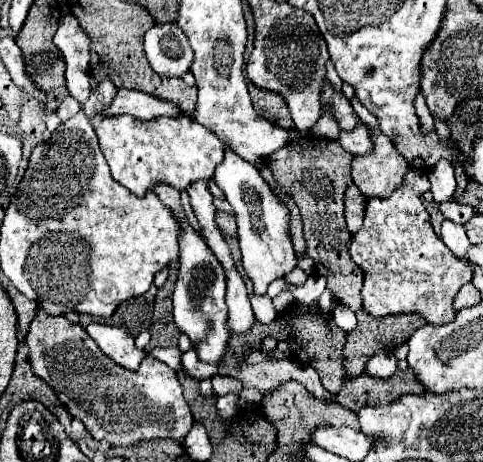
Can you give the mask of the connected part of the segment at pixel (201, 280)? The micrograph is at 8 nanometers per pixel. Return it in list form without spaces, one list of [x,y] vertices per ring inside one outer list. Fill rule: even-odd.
[[[155,183],[155,195],[173,209],[179,225],[181,225],[181,235],[179,235],[179,277],[175,283],[173,291],[173,319],[175,325],[181,333],[185,333],[193,349],[197,351],[197,357],[203,363],[219,365],[221,359],[227,353],[229,345],[229,327],[227,327],[227,305],[225,305],[225,289],[227,289],[227,279],[225,271],[219,261],[215,261],[213,251],[207,247],[207,243],[195,233],[195,229],[189,225],[187,215],[179,203],[179,191],[167,187],[167,183]]]

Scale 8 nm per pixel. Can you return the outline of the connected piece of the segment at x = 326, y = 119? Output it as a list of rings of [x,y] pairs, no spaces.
[[[323,111],[323,115],[319,117],[319,121],[315,123],[315,135],[317,137],[329,137],[329,139],[339,139],[341,135],[341,127],[339,123],[335,123],[331,111]]]

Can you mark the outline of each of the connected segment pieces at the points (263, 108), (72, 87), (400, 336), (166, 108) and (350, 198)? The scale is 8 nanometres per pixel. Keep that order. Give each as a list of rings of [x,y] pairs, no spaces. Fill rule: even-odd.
[[[251,87],[251,99],[253,99],[255,111],[259,115],[263,115],[265,119],[269,119],[271,123],[279,123],[281,127],[287,127],[287,129],[295,127],[293,119],[291,119],[291,113],[287,109],[287,103],[283,101],[281,95]]]
[[[67,13],[63,15],[59,29],[53,37],[53,43],[63,51],[67,71],[67,89],[79,101],[85,103],[91,89],[91,71],[89,71],[89,37],[85,35],[79,21]]]
[[[359,311],[357,313],[357,327],[355,331],[347,333],[347,343],[343,347],[343,355],[345,355],[345,369],[351,377],[357,377],[365,371],[365,363],[367,359],[377,353],[377,351],[395,351],[401,343],[405,343],[415,329],[423,327],[427,321],[417,315],[417,313],[409,313],[409,315],[387,315],[387,317],[373,317],[367,311]]]
[[[119,89],[105,115],[131,115],[139,121],[149,121],[157,117],[181,117],[183,111],[177,107],[177,103],[159,99],[155,95],[139,93],[133,89]]]
[[[351,183],[349,189],[345,191],[345,221],[351,233],[359,231],[359,227],[363,225],[365,203],[367,203],[367,197],[361,191],[357,191],[355,183]]]

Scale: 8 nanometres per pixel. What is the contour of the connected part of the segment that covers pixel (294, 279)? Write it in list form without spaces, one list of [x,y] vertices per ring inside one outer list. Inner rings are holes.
[[[295,267],[295,271],[289,271],[283,279],[287,281],[287,283],[291,283],[291,285],[295,285],[295,287],[299,287],[299,285],[303,285],[305,281],[307,281],[307,273],[303,271],[303,269],[299,269],[299,267]]]

